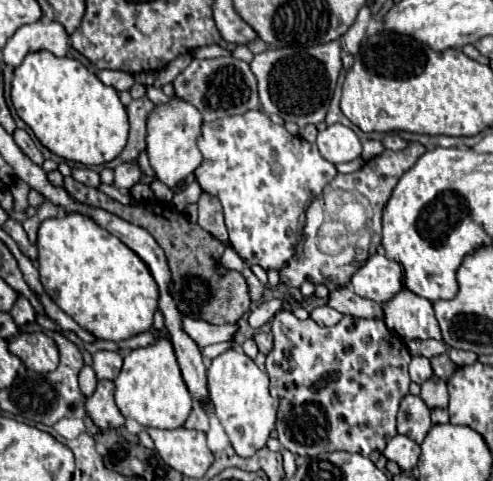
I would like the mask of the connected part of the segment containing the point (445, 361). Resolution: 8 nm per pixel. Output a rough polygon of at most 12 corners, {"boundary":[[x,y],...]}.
{"boundary":[[446,353],[432,357],[434,375],[448,381],[456,365]]}

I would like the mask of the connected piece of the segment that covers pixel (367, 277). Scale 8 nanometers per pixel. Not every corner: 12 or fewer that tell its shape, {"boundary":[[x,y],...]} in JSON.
{"boundary":[[372,255],[352,277],[360,297],[386,303],[404,289],[400,263]]}

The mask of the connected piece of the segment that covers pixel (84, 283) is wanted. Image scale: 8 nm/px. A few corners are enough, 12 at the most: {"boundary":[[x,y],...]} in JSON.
{"boundary":[[90,217],[46,219],[46,293],[82,329],[152,329],[148,265]]}

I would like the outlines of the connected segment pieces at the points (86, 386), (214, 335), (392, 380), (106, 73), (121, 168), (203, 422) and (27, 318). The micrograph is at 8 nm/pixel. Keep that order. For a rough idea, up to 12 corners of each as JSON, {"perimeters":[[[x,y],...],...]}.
{"perimeters":[[[84,365],[78,376],[86,397],[96,391],[96,373]],[[184,316],[184,331],[200,349],[230,341],[238,325],[210,325]],[[272,319],[278,441],[368,457],[410,353],[380,319]],[[96,71],[104,85],[128,91],[134,77],[126,71]],[[138,163],[114,169],[114,185],[130,189],[140,179]],[[194,403],[186,429],[208,431],[208,415]],[[20,295],[10,315],[18,327],[36,319],[36,311]]]}

